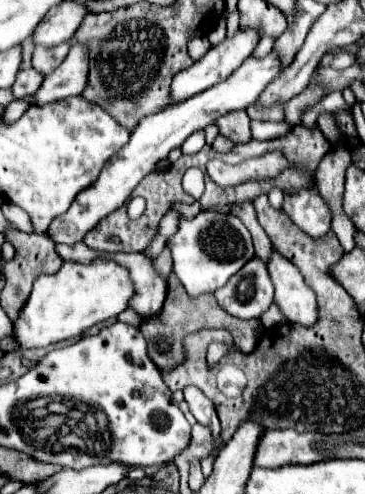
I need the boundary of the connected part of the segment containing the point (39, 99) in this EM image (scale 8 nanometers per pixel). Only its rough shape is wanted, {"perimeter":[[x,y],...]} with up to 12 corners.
{"perimeter":[[71,46],[61,66],[45,76],[31,106],[79,96],[89,60]]}

